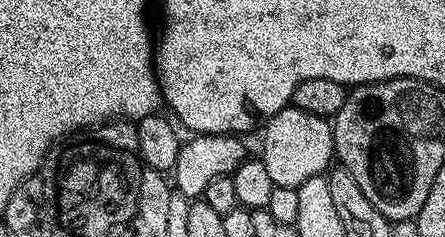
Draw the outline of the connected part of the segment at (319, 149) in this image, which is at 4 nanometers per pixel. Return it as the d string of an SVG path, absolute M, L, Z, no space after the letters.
M292 104L285 106L276 116L272 116L269 122L265 123L261 134L260 157L264 168L268 168L268 173L272 176L274 187L300 187L304 180L325 175L328 167L335 161L334 132L331 123L320 116L312 116L312 112L304 112Z

